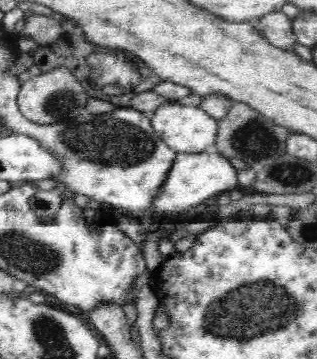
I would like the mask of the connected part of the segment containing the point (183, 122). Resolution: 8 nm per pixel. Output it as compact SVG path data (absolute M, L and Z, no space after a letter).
M168 101L157 107L151 114L151 124L158 137L166 146L170 146L182 153L200 153L214 148L218 135L218 120L210 117L199 106L190 106Z

